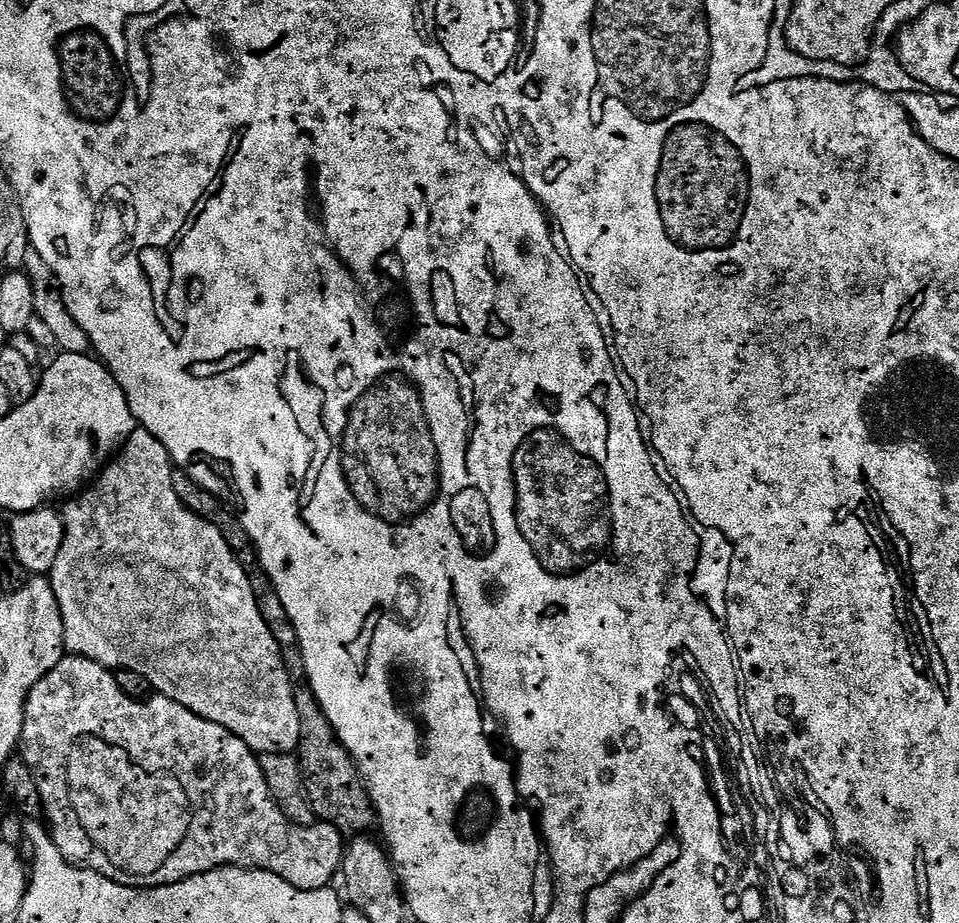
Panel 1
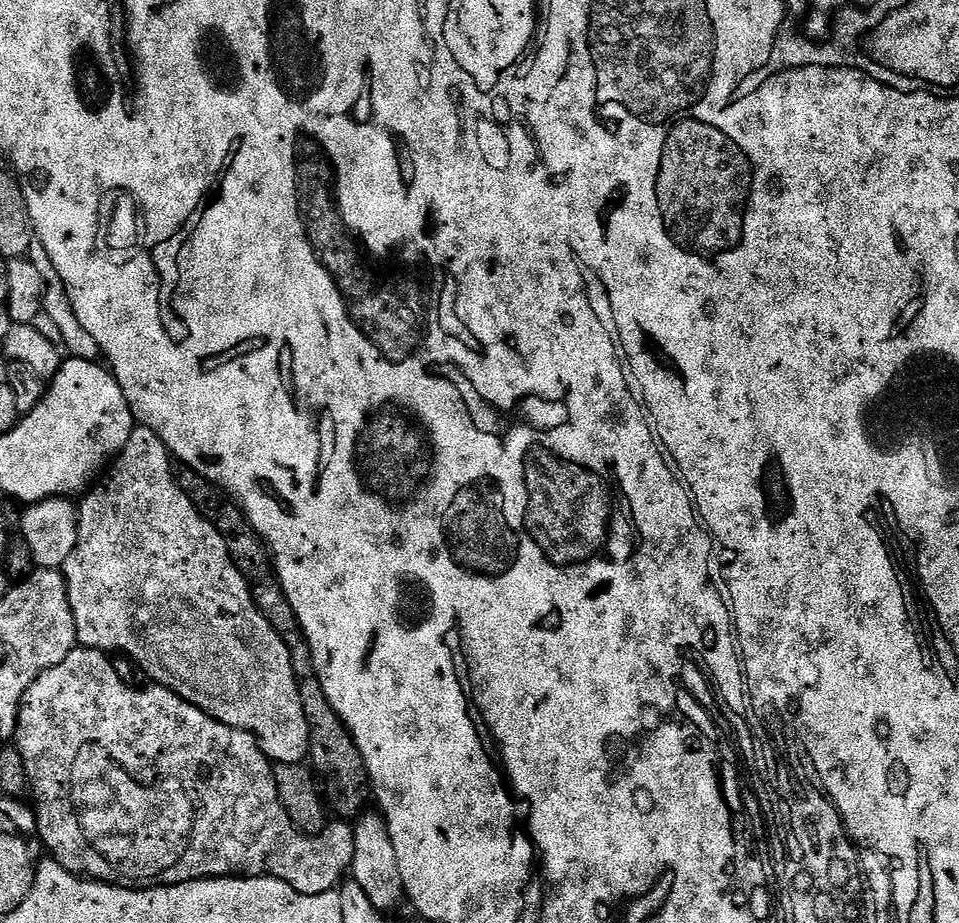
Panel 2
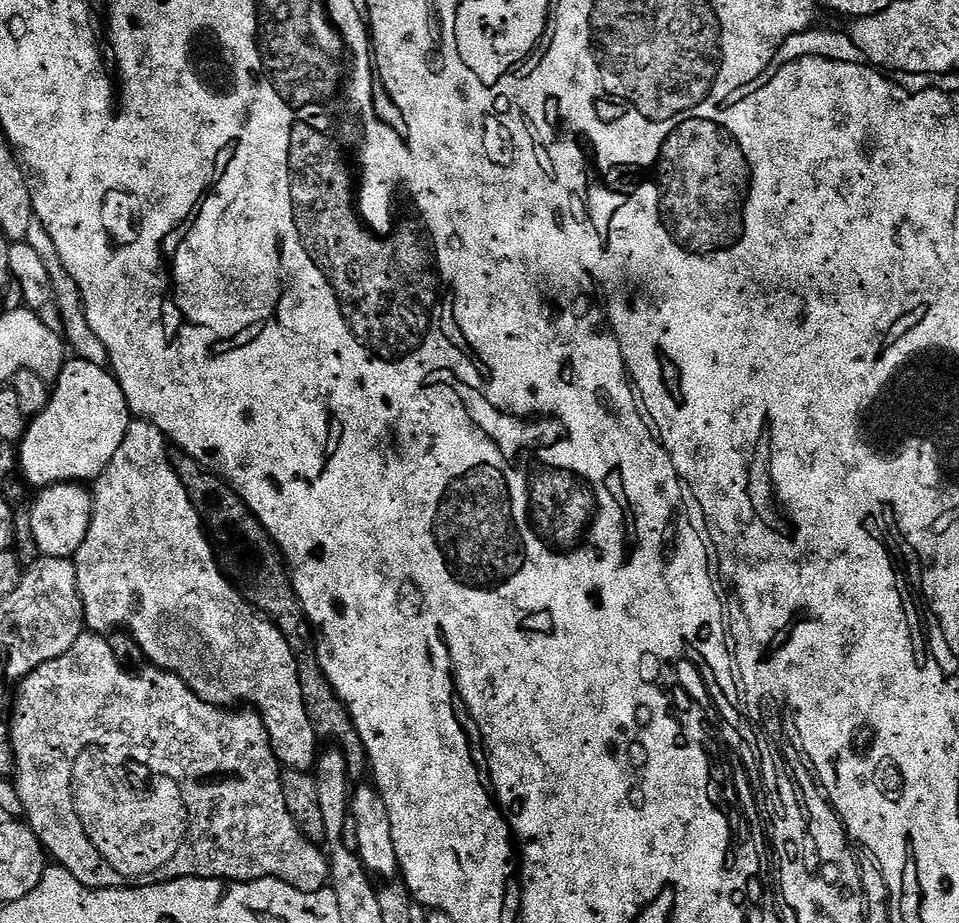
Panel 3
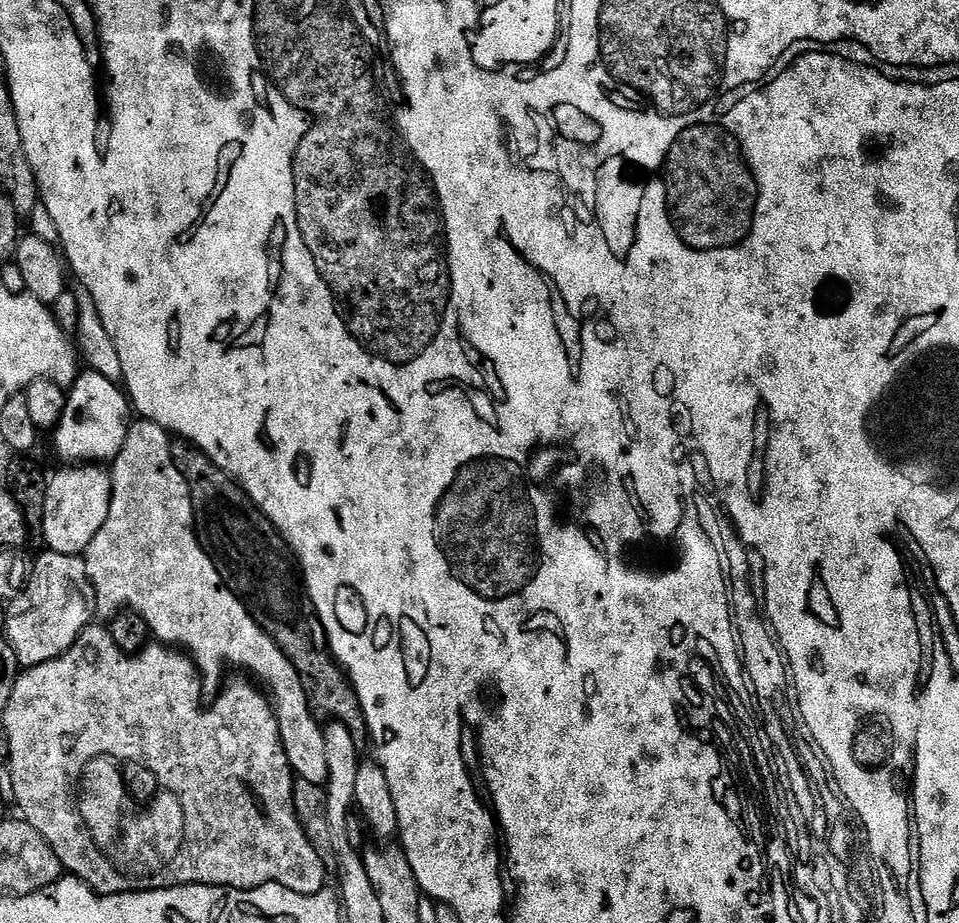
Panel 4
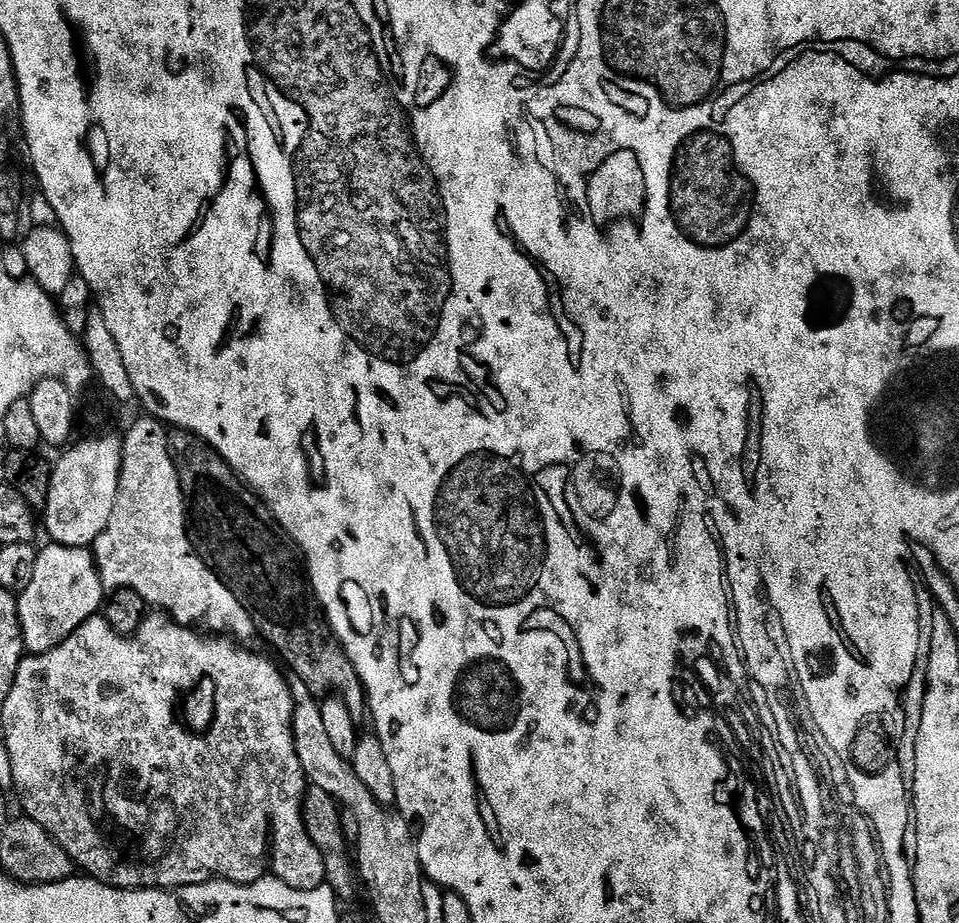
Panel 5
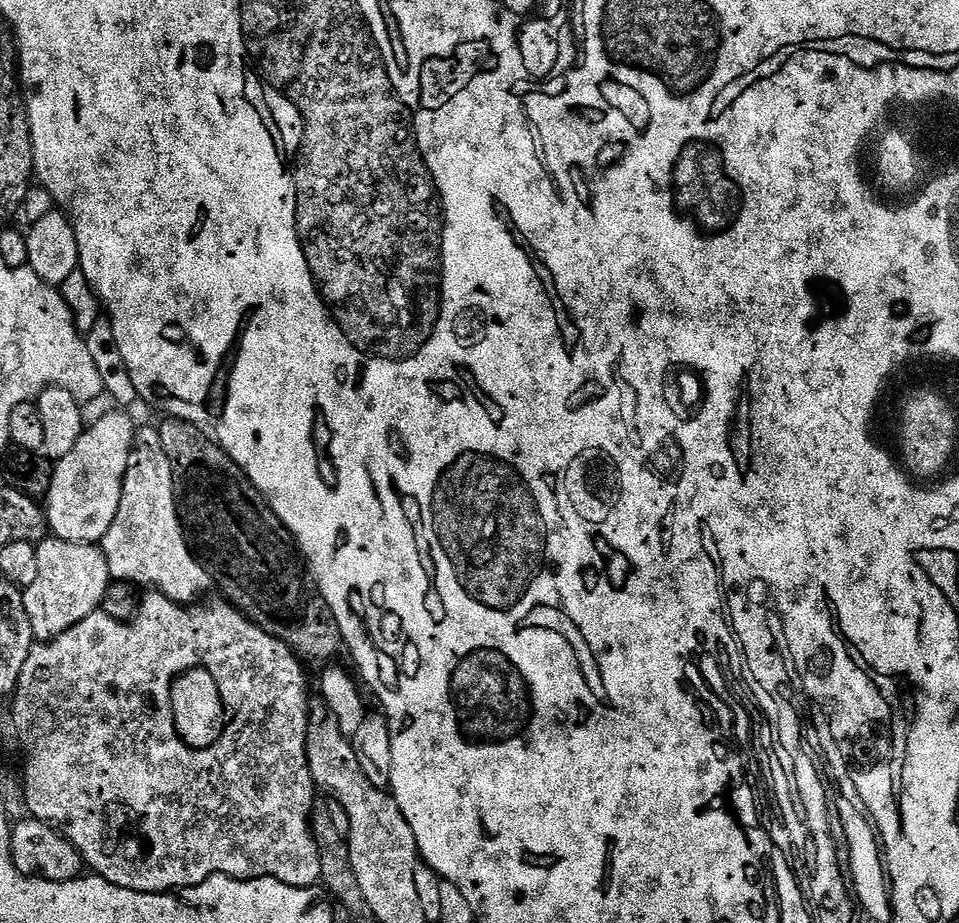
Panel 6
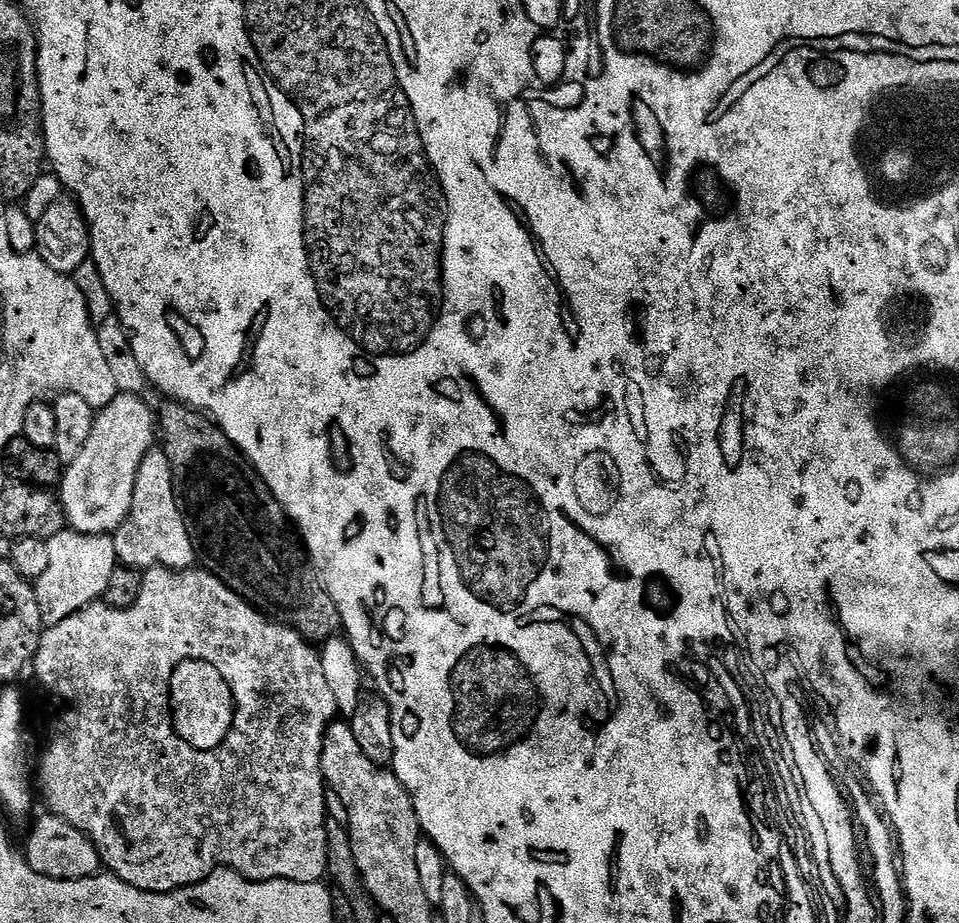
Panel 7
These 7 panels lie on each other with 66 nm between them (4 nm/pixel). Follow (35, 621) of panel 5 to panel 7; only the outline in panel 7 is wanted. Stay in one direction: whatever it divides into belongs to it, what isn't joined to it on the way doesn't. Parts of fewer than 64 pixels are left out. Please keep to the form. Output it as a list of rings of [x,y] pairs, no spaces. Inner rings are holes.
[[[65,530],[54,534],[47,541],[50,559],[42,578],[34,581],[45,625],[62,622],[62,618],[70,618],[70,614],[82,610],[87,604],[97,603],[110,583],[110,574],[114,574],[118,566],[111,535],[95,536]]]

